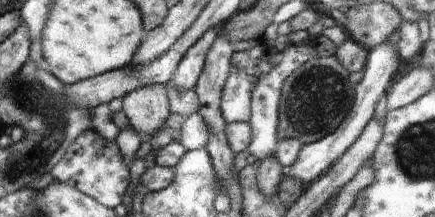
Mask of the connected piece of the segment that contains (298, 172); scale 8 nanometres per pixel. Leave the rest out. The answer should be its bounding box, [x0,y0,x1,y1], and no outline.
[285,42,400,186]

